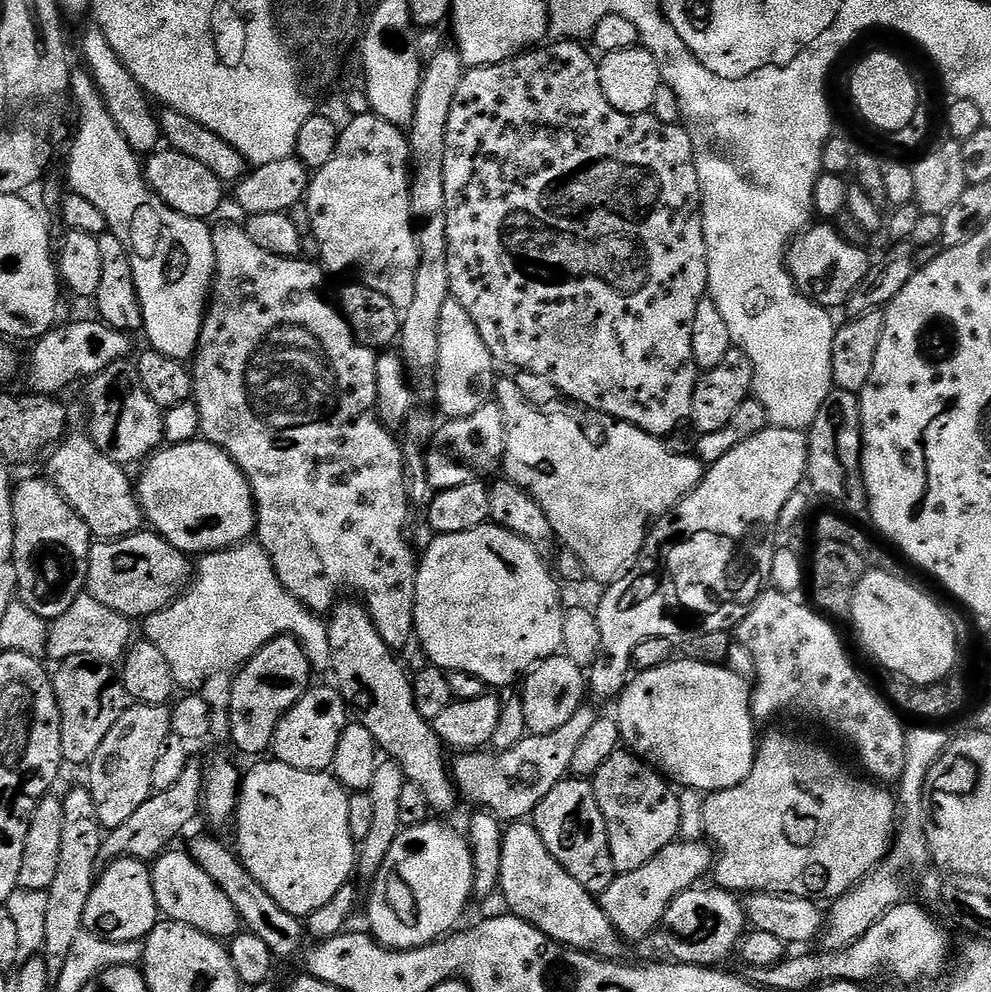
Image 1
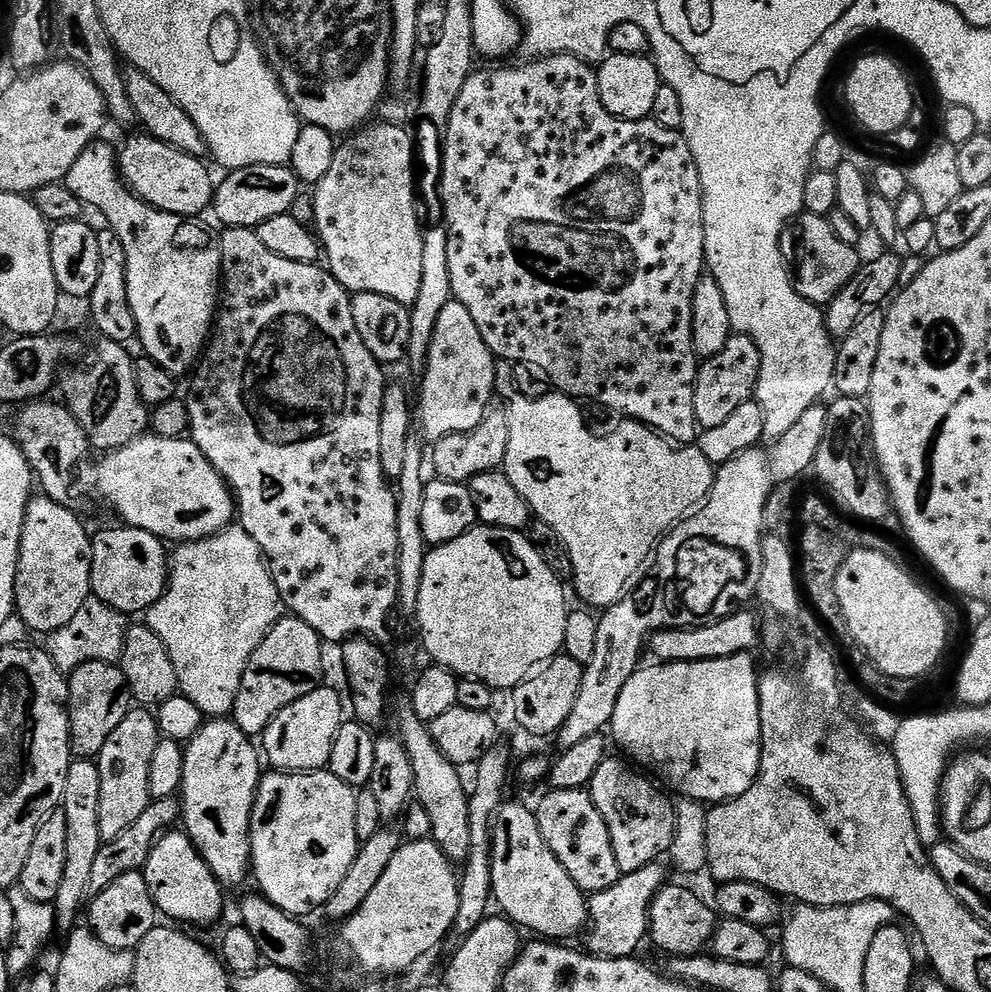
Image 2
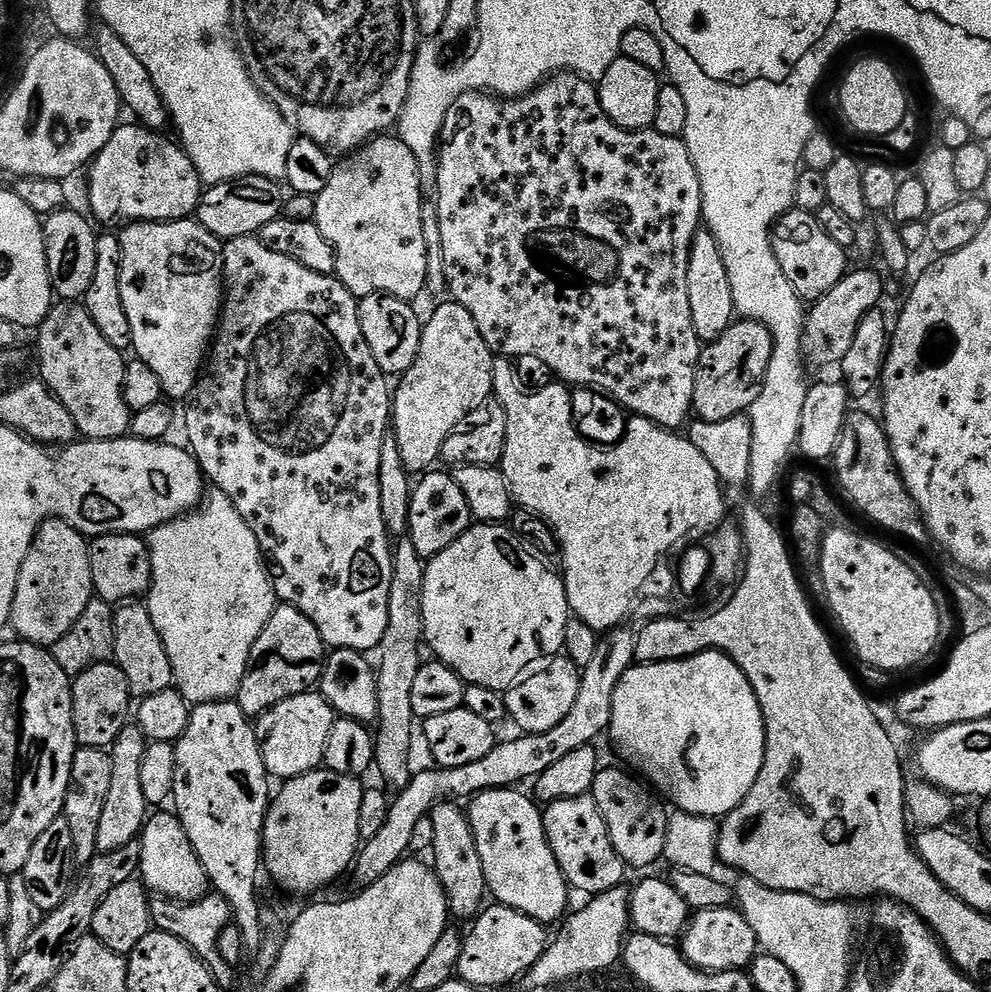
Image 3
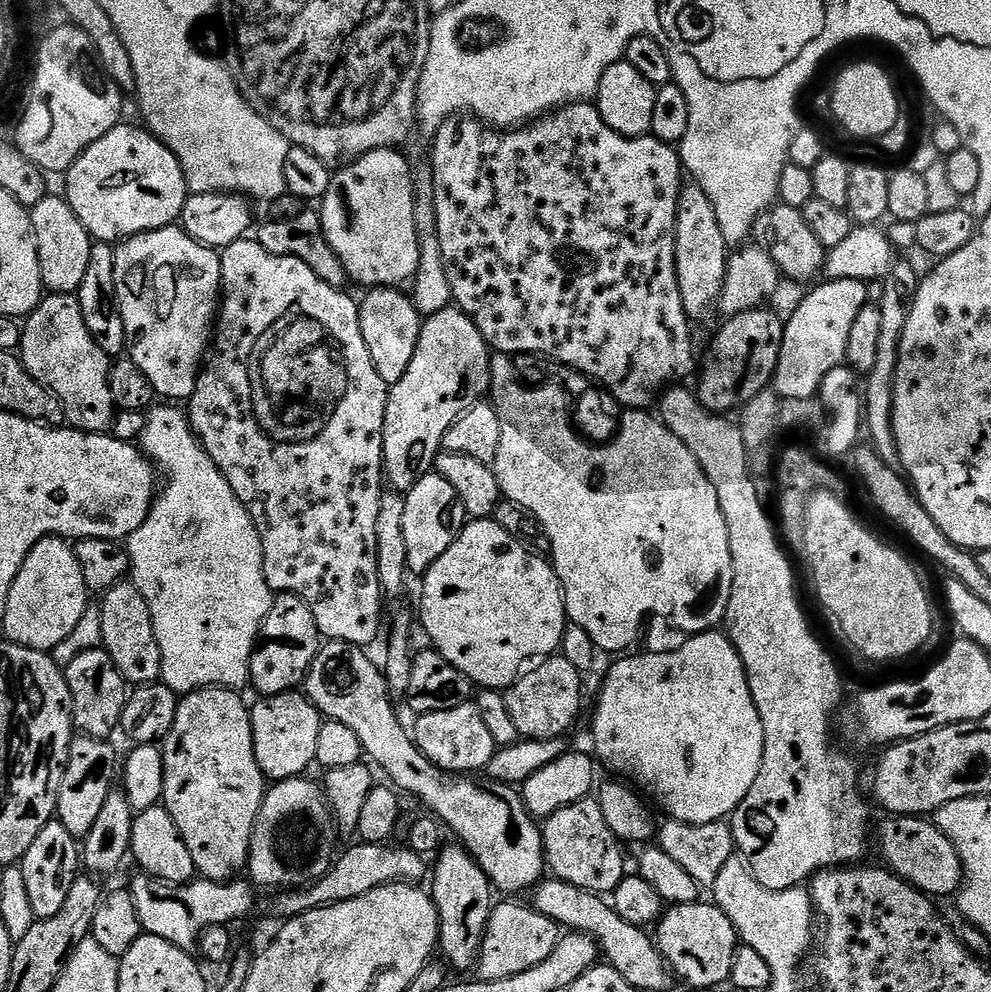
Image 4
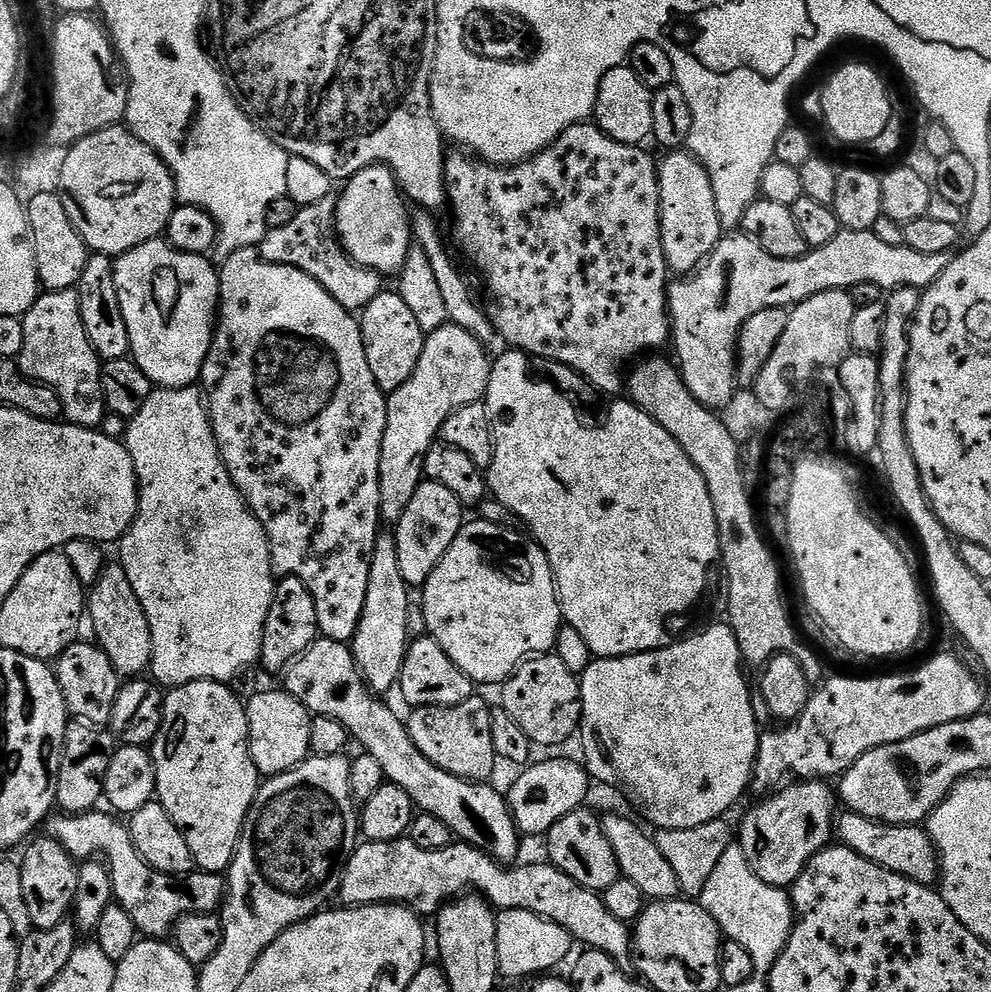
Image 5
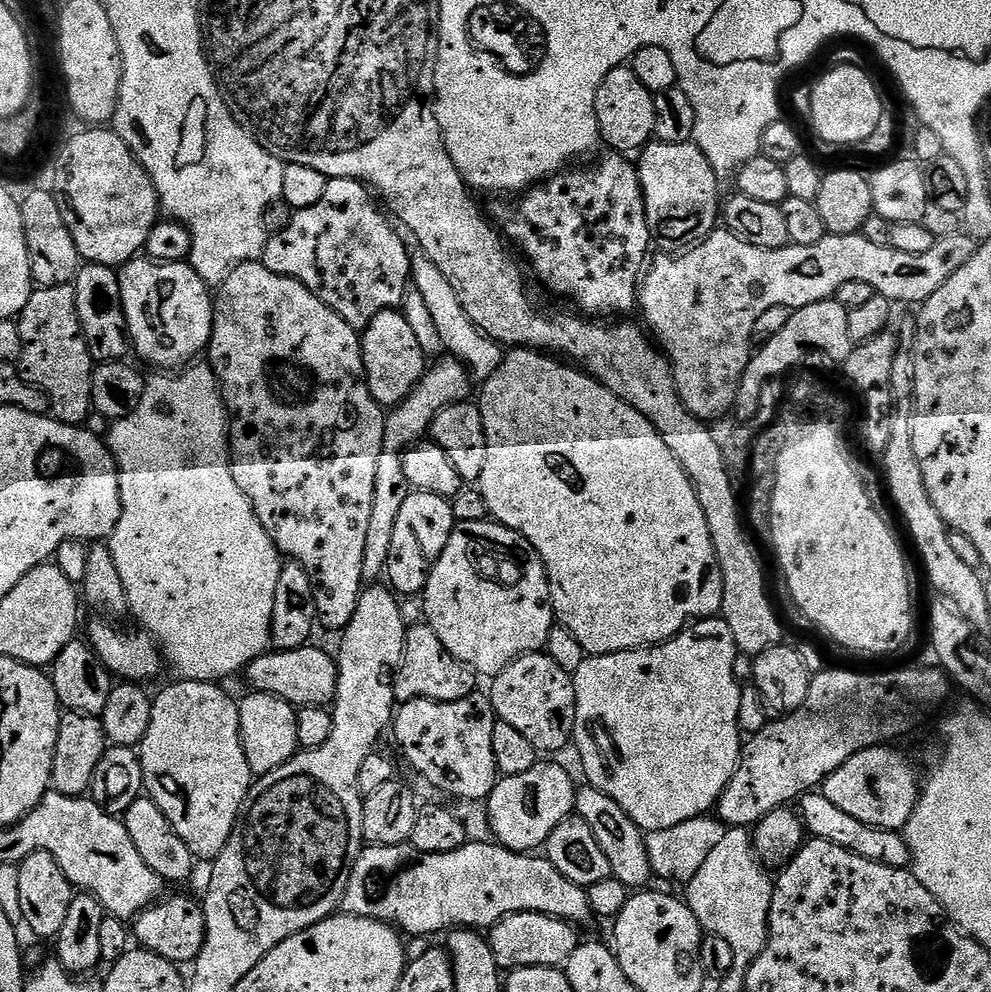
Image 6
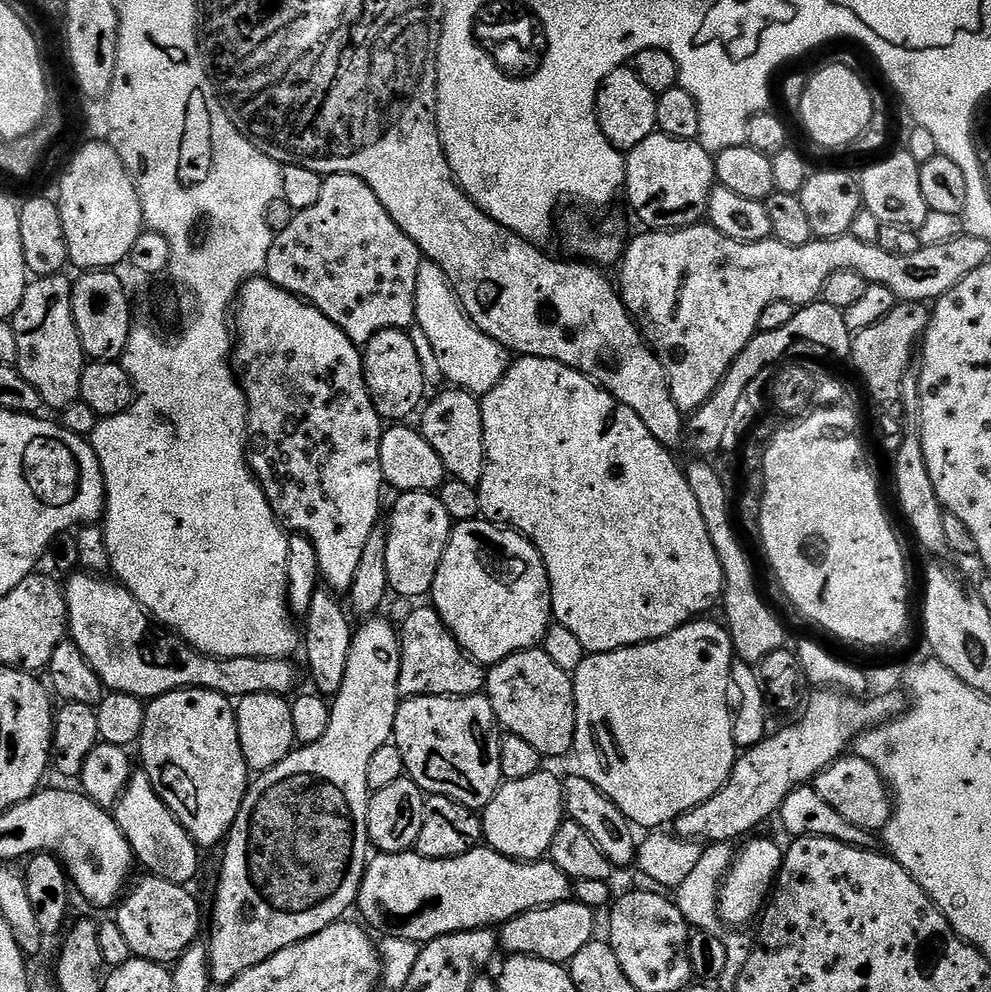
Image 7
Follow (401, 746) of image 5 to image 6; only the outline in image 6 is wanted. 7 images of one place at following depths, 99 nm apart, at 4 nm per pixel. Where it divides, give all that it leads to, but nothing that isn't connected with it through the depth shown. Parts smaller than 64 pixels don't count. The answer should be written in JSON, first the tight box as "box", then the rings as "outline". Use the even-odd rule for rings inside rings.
{"box":[243,646,336,706],"outline":[[[305,646],[289,652],[269,650],[254,658],[244,669],[243,679],[248,679],[248,688],[254,692],[269,692],[293,706],[328,706],[336,698],[336,661],[333,653],[320,648]]]}

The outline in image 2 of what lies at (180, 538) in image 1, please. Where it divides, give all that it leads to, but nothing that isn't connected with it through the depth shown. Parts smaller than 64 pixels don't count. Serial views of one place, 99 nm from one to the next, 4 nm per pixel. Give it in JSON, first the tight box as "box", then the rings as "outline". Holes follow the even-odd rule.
{"box":[79,434,237,542],"outline":[[[145,434],[99,458],[79,469],[79,487],[109,504],[127,527],[146,530],[165,542],[187,542],[218,534],[237,515],[232,489],[191,438]]]}

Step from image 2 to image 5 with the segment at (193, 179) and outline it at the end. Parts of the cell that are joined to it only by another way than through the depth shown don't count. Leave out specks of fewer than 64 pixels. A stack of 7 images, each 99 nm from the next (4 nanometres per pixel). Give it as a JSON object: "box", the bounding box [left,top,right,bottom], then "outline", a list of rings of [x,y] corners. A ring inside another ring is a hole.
{"box":[58,126,178,258],"outline":[[[124,126],[104,128],[77,140],[68,148],[58,195],[62,206],[66,206],[66,214],[70,214],[70,222],[74,222],[74,230],[78,230],[86,242],[89,253],[113,258],[163,237],[172,212],[178,207],[176,179],[172,177],[166,162]]]}

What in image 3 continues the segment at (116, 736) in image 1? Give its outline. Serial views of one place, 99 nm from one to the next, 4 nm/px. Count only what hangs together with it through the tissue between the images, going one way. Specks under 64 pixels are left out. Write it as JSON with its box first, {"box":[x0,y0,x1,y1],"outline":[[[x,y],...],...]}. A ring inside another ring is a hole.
{"box":[97,724,148,853],"outline":[[[134,724],[125,725],[110,749],[111,780],[107,794],[106,809],[102,810],[98,826],[97,853],[113,852],[133,843],[143,831],[148,817],[148,805],[142,794],[141,764],[148,742]]]}

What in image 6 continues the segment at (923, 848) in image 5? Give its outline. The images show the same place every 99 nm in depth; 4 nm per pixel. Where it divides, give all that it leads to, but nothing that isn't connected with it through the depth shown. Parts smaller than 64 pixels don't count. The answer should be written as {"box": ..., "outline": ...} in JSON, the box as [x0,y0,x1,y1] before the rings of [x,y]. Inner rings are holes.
{"box":[798,790,912,868],"outline":[[[813,790],[801,796],[798,801],[798,815],[804,821],[809,837],[834,842],[834,846],[842,846],[862,858],[870,858],[886,866],[908,868],[912,863],[910,846],[899,831],[891,832],[874,826],[866,826],[866,822],[858,822],[858,818],[850,818],[850,814],[838,810],[838,806],[834,806],[834,802],[830,802],[830,798],[826,798],[823,791]]]}

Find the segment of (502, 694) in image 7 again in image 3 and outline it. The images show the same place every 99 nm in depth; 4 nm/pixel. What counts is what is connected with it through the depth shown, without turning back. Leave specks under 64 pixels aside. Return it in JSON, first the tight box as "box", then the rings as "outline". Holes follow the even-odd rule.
{"box":[504,654,582,734],"outline":[[[557,654],[533,667],[523,678],[516,681],[504,693],[508,707],[508,720],[516,723],[521,733],[542,734],[554,730],[570,710],[574,710],[574,701],[578,699],[578,686],[582,669],[568,656]]]}

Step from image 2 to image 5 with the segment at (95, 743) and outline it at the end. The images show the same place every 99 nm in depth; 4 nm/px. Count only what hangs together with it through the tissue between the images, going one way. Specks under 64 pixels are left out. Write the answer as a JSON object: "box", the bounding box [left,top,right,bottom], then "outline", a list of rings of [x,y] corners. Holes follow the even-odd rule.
{"box":[54,642,122,725],"outline":[[[92,642],[71,644],[55,661],[54,671],[69,713],[77,721],[86,724],[107,725],[114,710],[114,698],[118,698],[122,678],[114,670],[110,658],[106,658],[104,651]]]}

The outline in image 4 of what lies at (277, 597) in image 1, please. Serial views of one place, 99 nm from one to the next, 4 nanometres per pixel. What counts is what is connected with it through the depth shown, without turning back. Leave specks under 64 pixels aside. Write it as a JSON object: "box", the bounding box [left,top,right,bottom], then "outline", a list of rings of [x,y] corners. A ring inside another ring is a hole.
{"box":[127,402,274,694],"outline":[[[168,402],[161,405],[147,413],[138,444],[168,481],[163,481],[146,522],[127,537],[130,583],[146,598],[146,606],[150,606],[154,638],[158,638],[158,650],[162,650],[160,680],[165,686],[177,694],[213,686],[240,690],[249,683],[248,663],[274,599],[264,577],[262,542],[246,506],[230,490],[230,482],[222,478],[210,454],[206,454],[199,438],[192,433],[187,411]]]}

